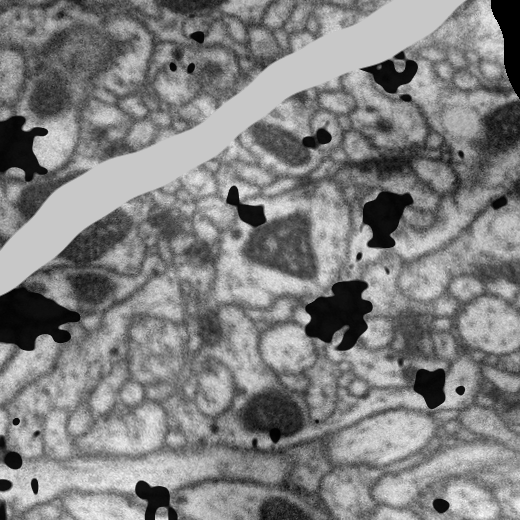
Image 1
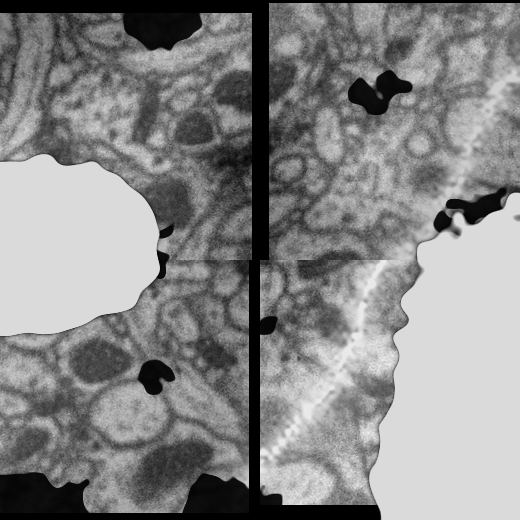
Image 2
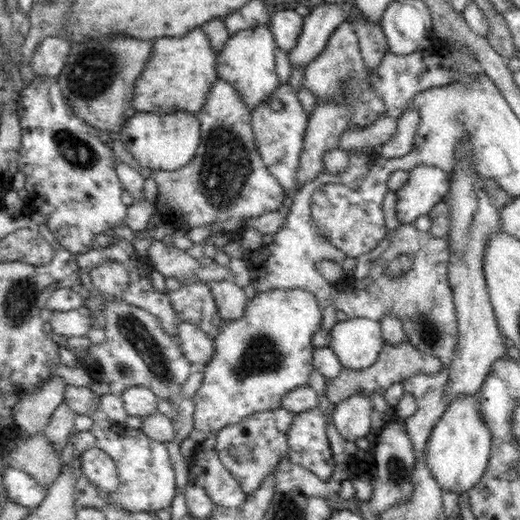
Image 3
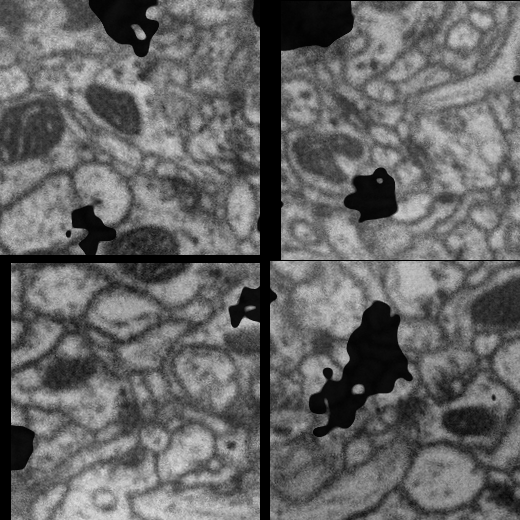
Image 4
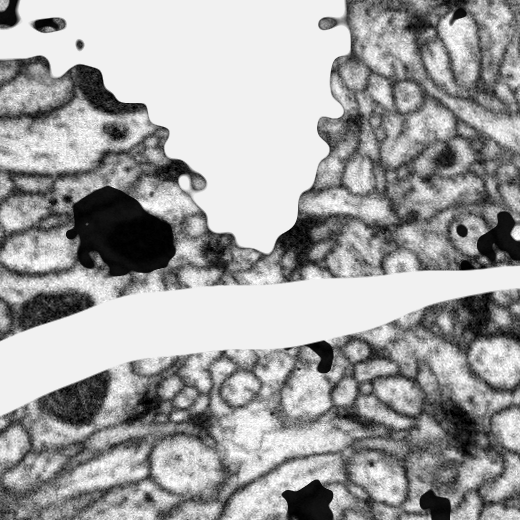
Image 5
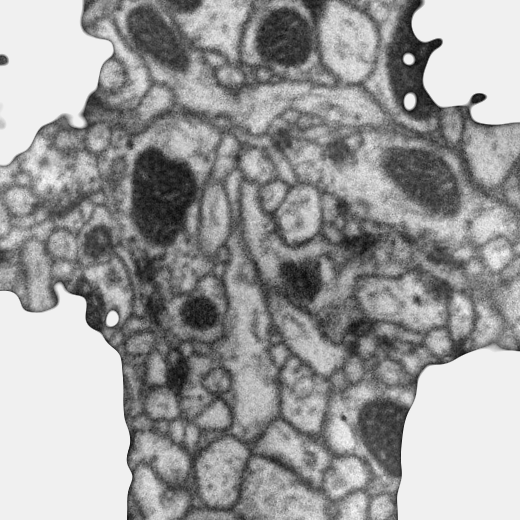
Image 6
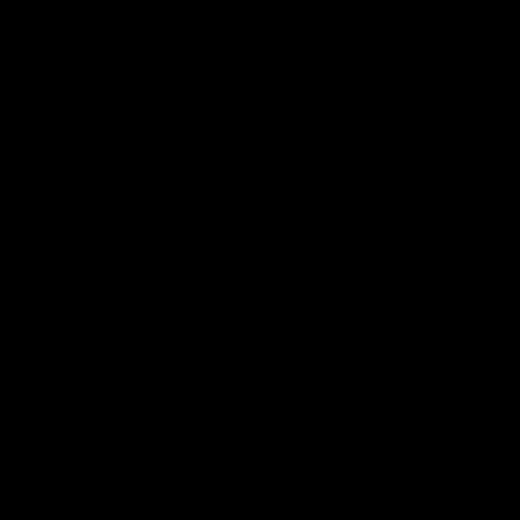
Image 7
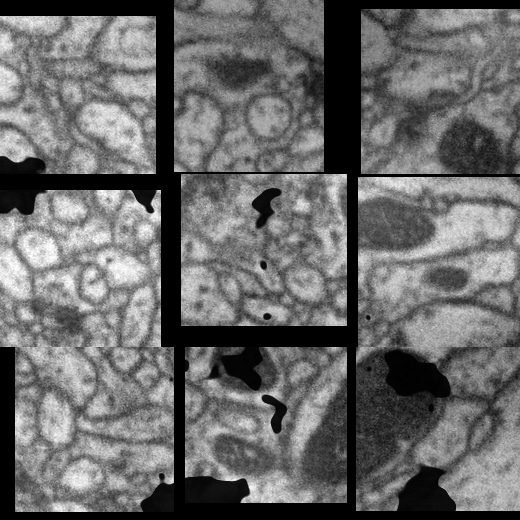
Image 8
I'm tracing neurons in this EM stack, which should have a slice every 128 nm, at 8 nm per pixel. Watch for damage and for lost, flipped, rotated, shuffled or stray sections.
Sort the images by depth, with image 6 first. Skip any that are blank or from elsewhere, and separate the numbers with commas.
6, 2, 4, 3, 1, 8, 5

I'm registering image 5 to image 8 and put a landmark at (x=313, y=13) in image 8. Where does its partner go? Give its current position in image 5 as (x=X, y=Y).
(x=197, y=489)

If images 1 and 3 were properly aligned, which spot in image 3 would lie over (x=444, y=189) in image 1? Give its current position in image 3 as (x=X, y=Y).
(x=224, y=519)

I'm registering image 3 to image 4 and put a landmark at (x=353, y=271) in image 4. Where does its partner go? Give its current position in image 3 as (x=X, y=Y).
(x=242, y=374)

